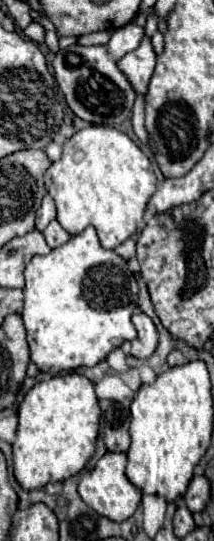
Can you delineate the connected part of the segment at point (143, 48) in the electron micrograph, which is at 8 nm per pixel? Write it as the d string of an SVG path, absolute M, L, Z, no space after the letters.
M143 37L139 47L131 53L127 53L121 61L119 61L119 69L127 75L127 79L131 81L133 89L137 93L145 93L149 79L153 75L153 67L155 67L155 51L151 45L151 37Z

